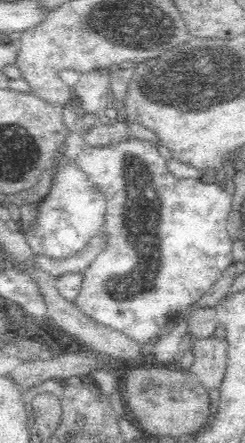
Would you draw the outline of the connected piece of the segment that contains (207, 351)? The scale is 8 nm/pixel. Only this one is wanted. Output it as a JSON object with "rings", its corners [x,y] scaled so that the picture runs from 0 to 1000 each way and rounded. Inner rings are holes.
{"rings":[[[882,761],[873,765],[776,765],[767,774],[784,774],[776,792],[792,801],[792,819],[784,819],[784,847],[808,856],[808,865],[833,878],[898,878],[914,851],[922,851],[922,828],[931,828],[931,770],[914,761]]]}

